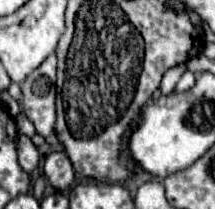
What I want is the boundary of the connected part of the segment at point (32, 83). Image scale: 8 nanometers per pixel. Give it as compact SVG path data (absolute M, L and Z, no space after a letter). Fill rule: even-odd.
M48 56L22 84L22 112L40 136L48 136L56 122L56 56Z

